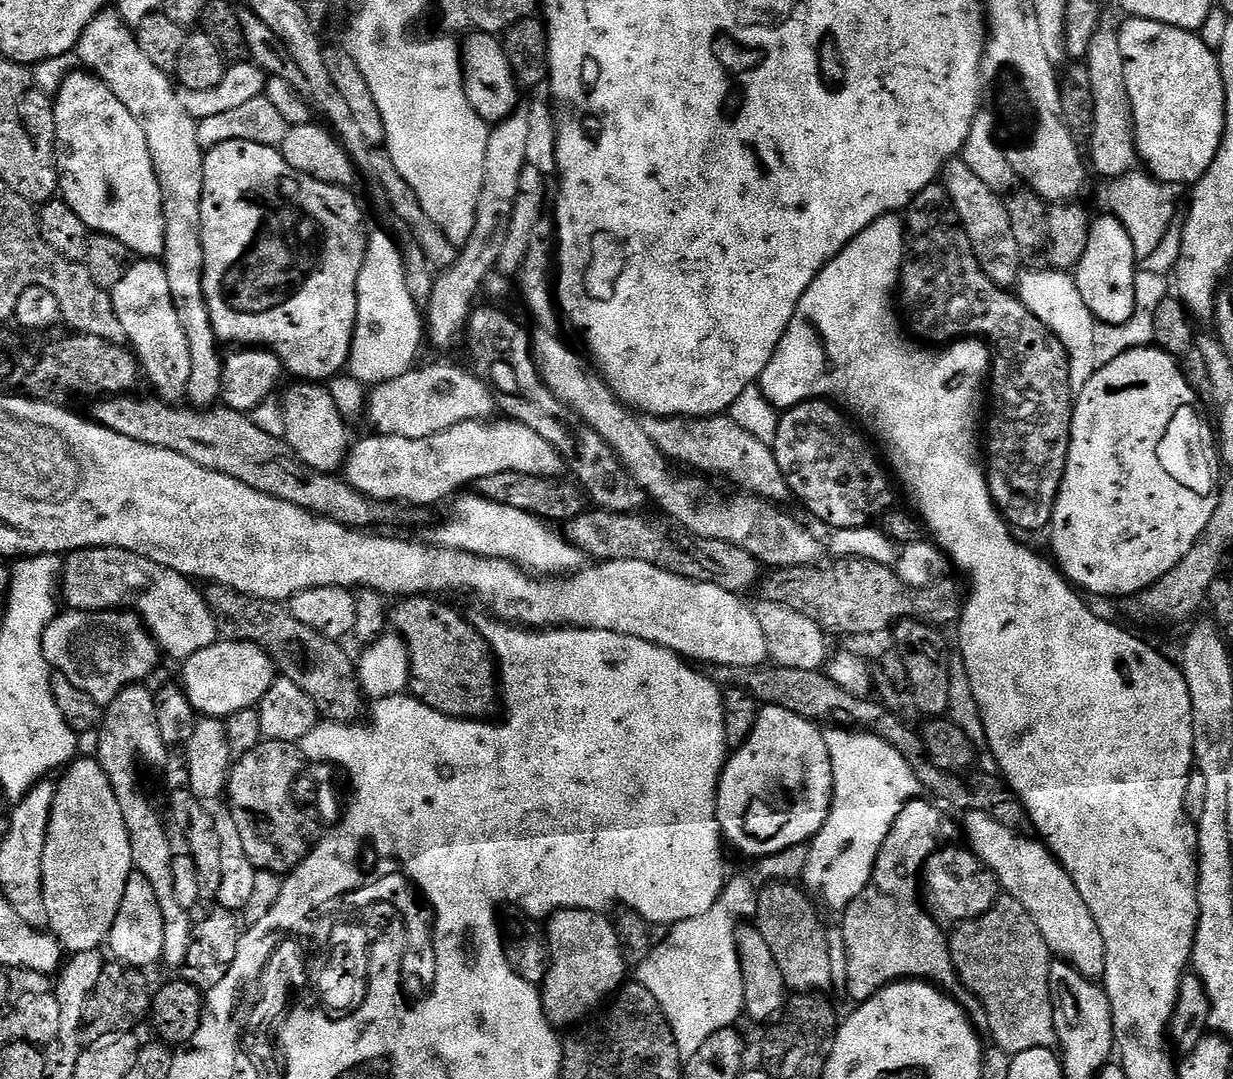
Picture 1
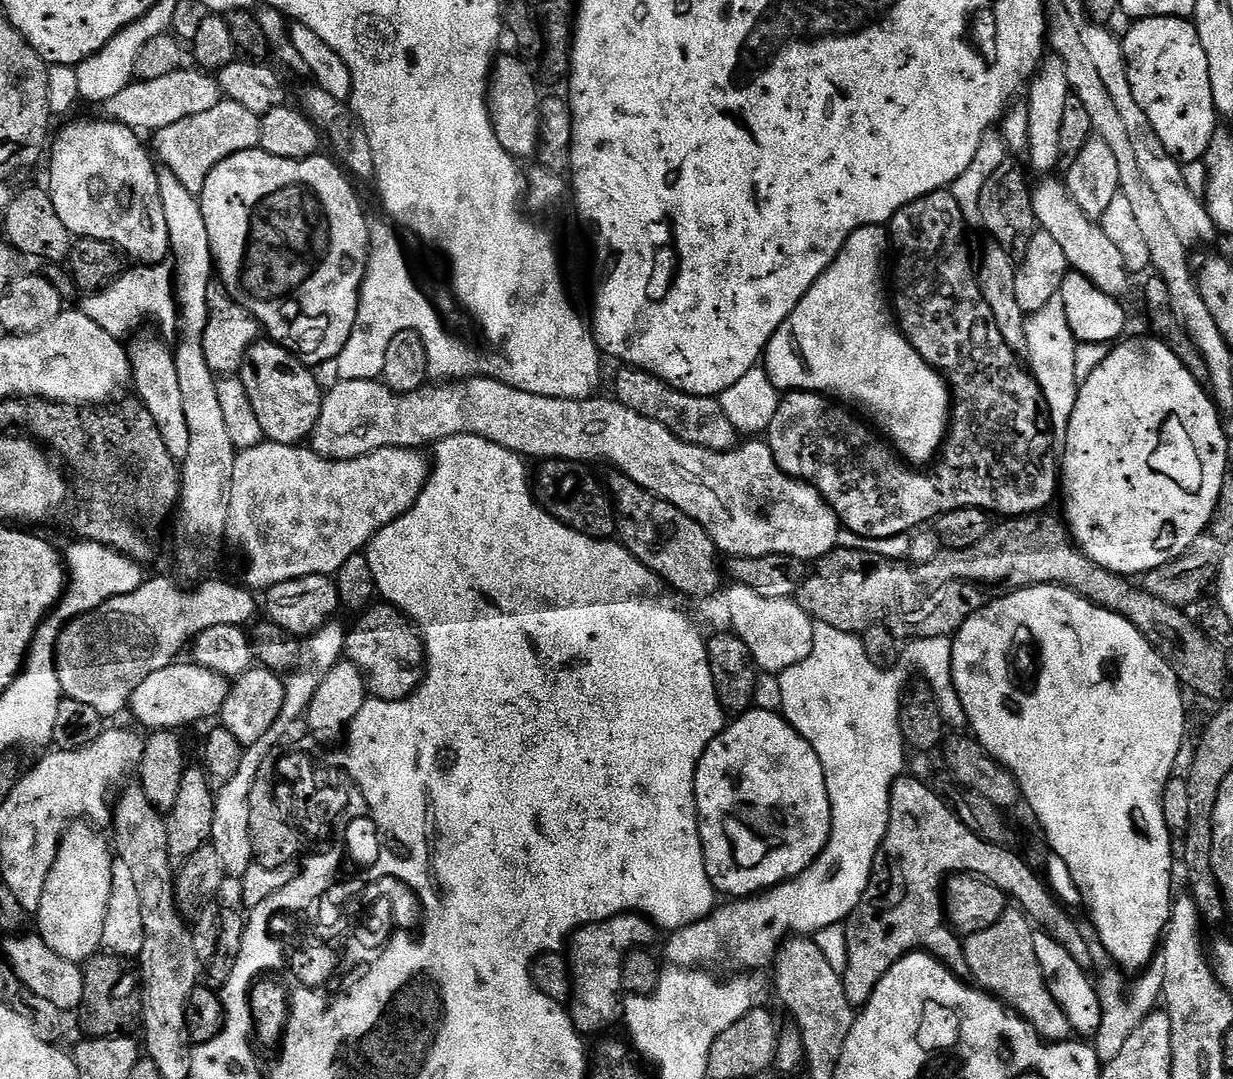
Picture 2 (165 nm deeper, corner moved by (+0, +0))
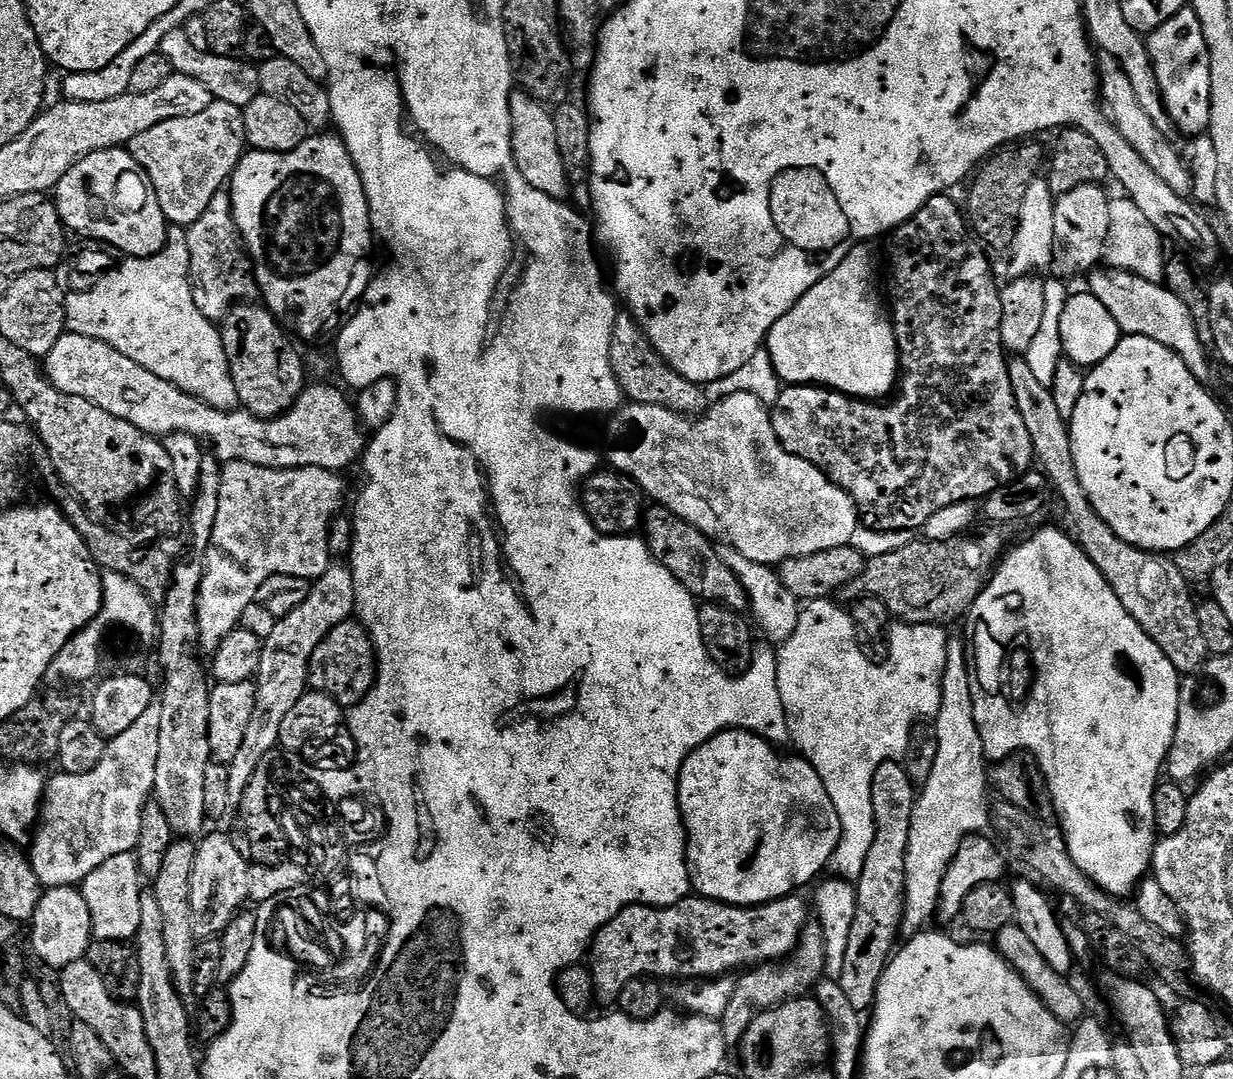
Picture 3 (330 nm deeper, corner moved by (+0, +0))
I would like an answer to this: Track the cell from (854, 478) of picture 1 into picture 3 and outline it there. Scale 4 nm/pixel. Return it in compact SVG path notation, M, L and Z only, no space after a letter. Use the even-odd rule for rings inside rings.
M948 194L935 196L920 207L918 214L914 214L905 224L901 224L895 232L891 233L888 242L888 272L892 275L890 319L892 329L896 332L896 345L900 351L898 395L884 403L865 402L831 388L794 384L781 387L778 402L770 408L774 434L780 445L790 454L810 462L818 470L825 472L856 503L859 523L876 532L923 529L930 514L938 514L938 510L946 510L946 506L983 501L992 491L1006 487L1017 477L1029 471L1034 464L1030 430L1026 430L1026 422L1022 422L1022 414L1018 414L1018 402L1014 402L1014 386L1010 386L1008 373L1009 357L1004 351L1004 343L1000 337L1002 326L1000 288L992 281L992 268L987 260L989 257L974 243L974 236L970 231L965 213L960 211Z

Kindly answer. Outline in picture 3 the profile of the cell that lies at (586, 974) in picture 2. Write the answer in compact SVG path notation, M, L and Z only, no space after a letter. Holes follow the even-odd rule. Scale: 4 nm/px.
M692 894L689 895L688 899L686 900L679 900L677 904L672 904L669 906L669 908L648 908L645 906L645 904L631 904L629 908L623 908L622 911L618 915L614 917L610 922L606 922L603 924L600 929L596 932L595 938L592 940L592 943L590 945L590 960L592 956L592 961L590 961L590 967L592 970L592 977L594 978L594 986L596 987L596 998L597 1001L602 1005L604 1004L612 1004L615 1005L617 1001L619 1001L620 998L620 991L624 989L628 983L632 980L638 980L641 978L661 978L660 976L668 976L664 978L671 978L673 981L676 982L683 982L685 980L703 980L705 978L719 978L722 976L727 976L729 974L735 973L735 968L740 968L739 970L747 970L750 968L757 967L762 964L767 964L769 962L779 962L789 956L792 955L793 952L796 950L796 945L800 942L800 935L802 934L804 930L804 925L808 923L810 919L810 908L808 905L808 908L806 905L803 904L802 901L799 900L799 895L793 894L790 896L784 896L780 900L772 900L769 904L757 904L755 906L737 906L735 904L721 904L719 900L709 900L707 898L701 898L699 895Z

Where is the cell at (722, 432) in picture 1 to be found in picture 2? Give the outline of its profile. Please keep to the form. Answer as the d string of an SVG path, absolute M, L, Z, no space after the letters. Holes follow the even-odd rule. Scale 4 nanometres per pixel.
M624 366L619 370L621 372L616 376L614 398L622 406L633 408L638 414L642 414L642 418L650 418L654 422L666 426L666 430L670 430L670 434L674 434L687 444L702 446L711 452L728 452L731 448L736 447L738 443L737 430L734 426L730 426L730 418L726 418L726 414L722 411L722 406L717 397L695 396L694 394L679 392L677 388L670 387L669 384L662 382L657 376L651 376L649 372L643 372L641 368Z

